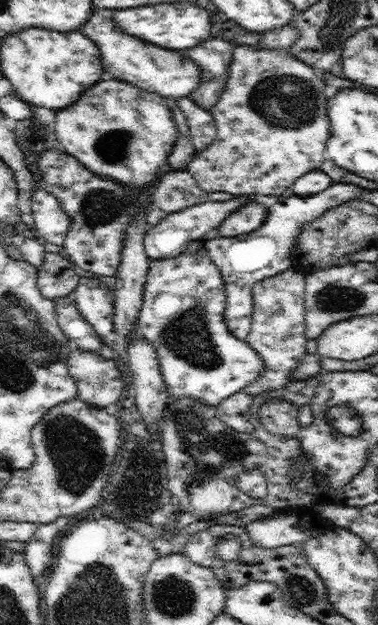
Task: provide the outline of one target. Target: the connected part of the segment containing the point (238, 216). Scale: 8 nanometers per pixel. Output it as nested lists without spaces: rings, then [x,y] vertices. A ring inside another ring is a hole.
[[[254,200],[245,204],[228,214],[220,226],[220,237],[231,238],[258,230],[266,222],[266,212],[268,209]]]

